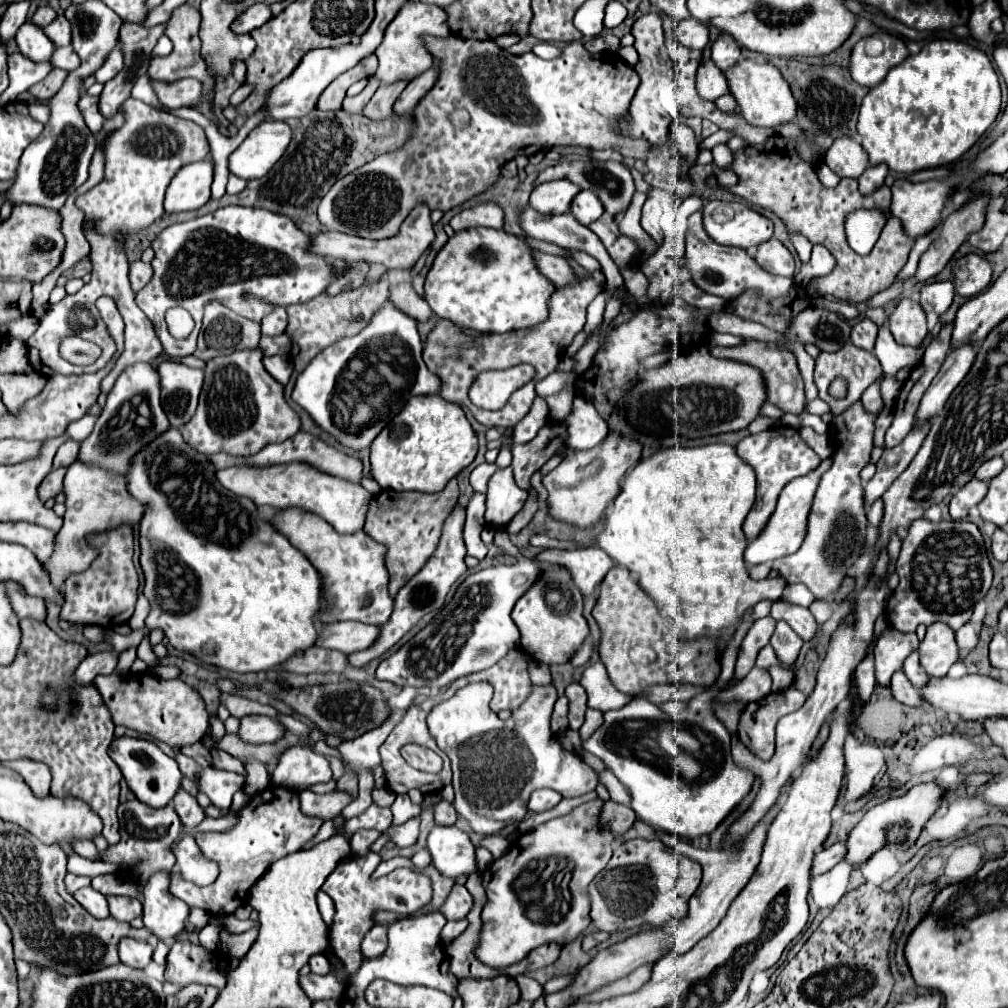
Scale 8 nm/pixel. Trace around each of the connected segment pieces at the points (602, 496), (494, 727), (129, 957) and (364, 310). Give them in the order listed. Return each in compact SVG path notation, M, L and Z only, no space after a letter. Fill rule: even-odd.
M618 435L606 437L600 445L590 451L574 451L554 471L550 471L542 483L548 489L550 515L568 523L588 527L602 517L602 511L614 499L624 473L634 467L640 459L642 447L636 441L620 439Z
M481 682L466 685L452 699L436 705L432 709L432 713L428 715L430 733L436 737L438 747L452 761L452 771L454 771L452 785L454 785L454 791L456 791L454 809L456 809L458 817L466 819L470 829L474 833L482 835L482 837L488 837L488 835L502 831L508 823L514 823L514 825L520 823L526 815L526 801L528 801L528 797L534 789L550 787L554 791L562 793L568 799L568 797L586 795L586 793L594 791L596 785L598 785L594 769L588 767L578 755L568 753L558 743L558 737L554 739L554 735L550 731L552 707L558 699L556 689L552 685L548 685L548 687L536 687L534 685L528 701L520 709L516 709L508 721L500 721L498 715L492 713L492 709L488 707L492 696L493 687L489 683ZM506 805L514 805L514 813L510 809L504 811L502 807L506 807Z
M122 939L118 945L118 955L120 961L134 967L134 969L144 969L150 959L152 959L152 945L146 941L138 941L138 939Z
M386 271L374 283L364 283L362 287L340 291L338 295L328 295L328 291L324 291L306 303L286 305L286 311L288 311L286 335L290 337L290 343L292 343L292 349L288 355L290 355L294 369L298 373L304 371L304 367L310 363L310 359L316 357L324 347L332 345L340 337L356 335L358 331L362 331L362 327L370 321L374 311L388 299L388 295L390 295L388 287L390 287L390 279L388 279L388 271Z

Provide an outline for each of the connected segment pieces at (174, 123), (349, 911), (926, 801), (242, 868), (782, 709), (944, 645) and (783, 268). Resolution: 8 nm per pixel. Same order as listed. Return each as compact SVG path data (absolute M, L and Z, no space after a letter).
M126 99L122 103L122 115L124 125L106 135L102 143L104 179L90 191L78 195L76 207L84 211L84 223L92 223L96 233L128 241L166 215L164 195L170 179L182 165L206 157L210 147L202 127L162 113L138 99Z
M372 853L372 855L362 855L362 857L348 857L344 859L340 865L348 865L348 871L344 867L336 867L326 883L322 885L322 891L326 891L336 907L334 913L334 921L328 933L330 939L330 947L334 949L336 957L346 965L348 973L354 973L360 967L362 961L362 953L360 953L360 941L366 935L366 931L372 927L370 923L370 913L378 907L378 909L386 909L386 911L396 911L402 915L410 915L416 909L424 907L430 903L432 899L432 881L430 877L426 877L420 871L412 871L412 869L396 869L390 875L372 881L370 873L376 869L376 865L380 863L380 855Z
M922 783L922 785L914 785L906 795L902 797L894 797L894 799L888 799L876 807L872 807L864 819L852 829L846 845L848 845L848 855L846 855L846 861L852 861L852 863L862 863L866 861L870 855L874 855L876 851L880 851L884 845L886 845L886 827L890 823L906 823L908 825L908 843L906 845L912 845L918 837L918 833L922 831L922 827L926 825L926 821L932 817L932 813L936 811L938 807L938 801L942 799L944 795L944 789L936 783Z
M270 785L262 793L252 797L252 803L242 809L238 825L228 833L196 833L195 841L202 855L210 861L216 861L220 873L214 883L200 887L190 881L184 881L180 871L170 875L170 893L188 903L188 907L204 909L210 915L232 915L248 899L250 887L264 875L264 871L280 857L300 851L312 837L318 833L322 821L312 819L300 813L298 809L298 791L288 787Z
M794 687L770 693L760 701L748 703L740 715L738 735L740 741L760 759L770 759L774 755L774 729L780 717L794 713L802 707L806 695Z
M934 623L928 627L920 643L920 663L932 677L944 677L954 661L958 661L956 635L948 625Z
M774 237L758 245L756 261L768 273L782 275L782 277L792 277L794 275L794 257L792 257L792 253L784 247L784 243L780 243Z

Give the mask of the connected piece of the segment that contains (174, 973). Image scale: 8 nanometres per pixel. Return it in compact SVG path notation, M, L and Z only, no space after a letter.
M176 939L172 943L172 949L168 953L168 967L164 973L164 979L170 983L180 983L180 985L188 985L188 983L206 983L206 985L214 985L218 989L222 989L226 985L226 977L222 975L224 969L224 955L214 953L210 949L204 949L202 945L194 945L188 939Z

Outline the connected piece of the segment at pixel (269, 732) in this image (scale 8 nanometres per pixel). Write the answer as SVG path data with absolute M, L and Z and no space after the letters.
M248 715L240 719L238 735L246 743L270 743L280 741L286 735L286 727L276 717Z

